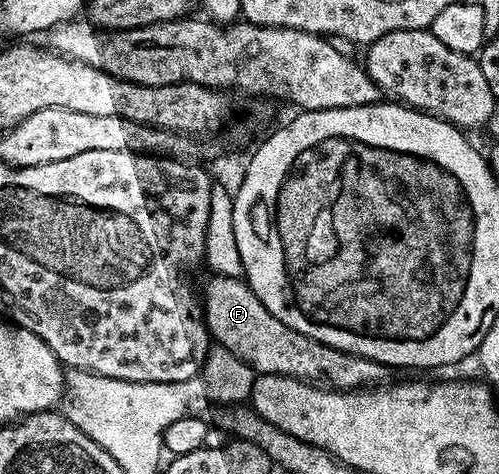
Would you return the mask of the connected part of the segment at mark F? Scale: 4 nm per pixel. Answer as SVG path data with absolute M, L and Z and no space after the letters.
M237 276L210 277L207 284L207 297L202 297L205 309L205 323L210 339L220 348L231 351L265 376L292 376L295 380L306 380L308 384L318 384L325 388L334 388L337 392L353 392L361 388L379 386L388 379L388 365L378 364L364 356L358 356L345 350L337 350L325 342L317 342L281 322L257 298L246 279Z

